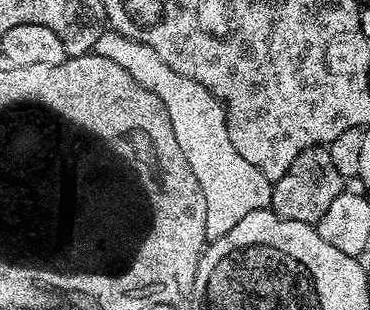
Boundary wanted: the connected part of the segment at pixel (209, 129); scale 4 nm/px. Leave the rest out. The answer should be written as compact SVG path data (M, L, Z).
M113 30L103 31L102 37L96 42L93 55L112 58L112 62L116 62L116 66L128 70L128 74L132 74L134 80L142 81L142 85L158 101L166 105L166 113L170 120L174 122L176 142L180 142L180 150L184 150L187 160L190 161L190 169L198 183L197 191L202 192L206 199L204 230L206 231L207 241L224 238L224 234L228 234L228 230L232 230L232 226L236 226L236 222L240 222L240 218L252 214L256 208L270 208L271 180L264 178L264 174L260 174L260 170L256 170L256 166L252 166L252 162L244 162L244 158L240 158L236 146L232 146L232 142L228 138L226 110L215 101L213 96L207 93L204 86L192 82L187 76L176 74L176 70L172 70L163 60L159 60L157 56L151 53L147 44L141 44L132 38L121 36L119 32Z

